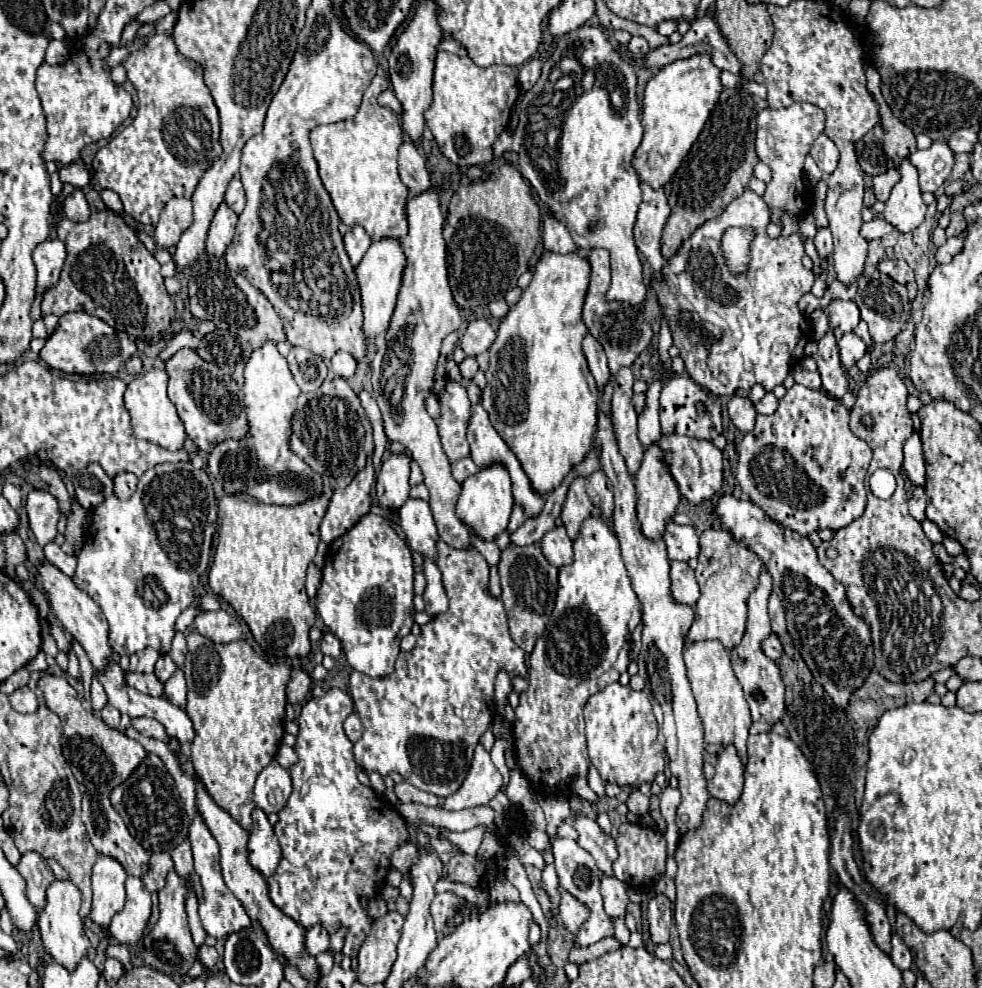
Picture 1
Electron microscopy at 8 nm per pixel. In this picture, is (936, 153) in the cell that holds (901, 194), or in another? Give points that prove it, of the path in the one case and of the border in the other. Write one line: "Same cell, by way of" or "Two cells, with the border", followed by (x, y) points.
Two cells, with the border (909, 157), (909, 160), (913, 163), (913, 166), (918, 170), (918, 181), (922, 193)

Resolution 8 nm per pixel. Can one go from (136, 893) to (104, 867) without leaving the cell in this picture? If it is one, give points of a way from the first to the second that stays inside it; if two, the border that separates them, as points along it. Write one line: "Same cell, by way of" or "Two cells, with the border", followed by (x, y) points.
Two cells, with the border (108, 930), (111, 920), (115, 917), (115, 914), (121, 912), (121, 910), (125, 907), (125, 882), (128, 876)

